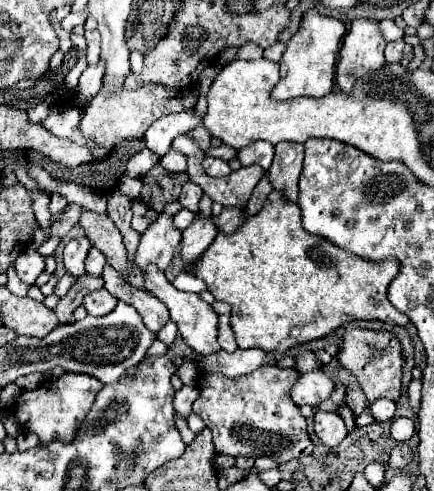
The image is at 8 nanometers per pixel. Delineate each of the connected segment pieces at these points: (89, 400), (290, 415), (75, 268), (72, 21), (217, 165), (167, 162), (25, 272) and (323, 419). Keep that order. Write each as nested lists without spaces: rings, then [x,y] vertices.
[[[64,373],[58,379],[48,379],[42,387],[34,391],[22,391],[16,405],[14,415],[16,421],[26,429],[40,437],[40,443],[50,441],[72,441],[80,423],[88,415],[96,393],[102,389],[102,383],[92,379],[90,375],[80,373]]]
[[[264,365],[238,379],[202,375],[198,379],[200,397],[196,399],[192,411],[202,417],[208,429],[212,429],[216,453],[232,457],[268,455],[278,463],[310,455],[312,441],[306,431],[306,419],[290,399],[290,389],[298,377],[300,373],[296,369],[280,369],[276,365]]]
[[[80,235],[80,237],[72,239],[72,241],[64,247],[64,267],[66,267],[66,273],[72,275],[76,281],[86,275],[84,259],[86,259],[90,247],[92,247],[92,243],[88,241],[86,235]]]
[[[87,7],[82,12],[70,12],[65,19],[62,20],[61,25],[62,27],[70,32],[74,27],[80,24],[84,24],[86,21],[86,18],[88,16]]]
[[[204,157],[204,171],[210,175],[210,177],[228,177],[232,173],[228,161],[222,161],[222,159],[214,159],[214,157]]]
[[[170,147],[170,151],[160,159],[160,165],[170,173],[184,173],[186,171],[186,155]]]
[[[24,249],[14,261],[14,267],[16,267],[16,275],[20,277],[20,281],[24,281],[26,285],[34,285],[34,279],[46,267],[46,259],[38,255],[36,249]]]
[[[316,411],[314,431],[318,439],[328,447],[336,447],[346,437],[346,425],[342,417],[338,413],[328,413],[328,411]]]

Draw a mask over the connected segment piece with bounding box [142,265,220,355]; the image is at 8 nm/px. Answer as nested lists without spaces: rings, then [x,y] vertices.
[[[148,265],[144,271],[144,291],[154,295],[156,299],[160,299],[162,303],[166,303],[168,311],[170,311],[170,319],[176,323],[178,333],[182,337],[182,341],[196,353],[200,355],[208,355],[208,353],[218,353],[220,345],[218,345],[218,315],[212,309],[210,303],[204,303],[200,299],[200,295],[196,293],[184,293],[178,291],[166,277],[164,273],[156,267],[156,265]]]

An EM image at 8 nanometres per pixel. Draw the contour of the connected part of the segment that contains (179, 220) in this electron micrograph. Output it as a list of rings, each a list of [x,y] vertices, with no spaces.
[[[182,209],[180,213],[176,213],[174,215],[174,223],[176,223],[176,227],[180,229],[180,231],[184,231],[186,227],[190,227],[190,223],[194,221],[194,213],[192,211],[188,211],[188,209]]]

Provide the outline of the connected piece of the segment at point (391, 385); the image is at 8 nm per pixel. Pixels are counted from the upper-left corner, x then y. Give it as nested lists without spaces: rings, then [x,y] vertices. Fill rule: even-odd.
[[[350,329],[344,337],[344,347],[340,349],[340,365],[350,371],[360,383],[366,401],[374,403],[380,397],[388,397],[396,401],[400,397],[400,379],[402,379],[402,347],[394,333],[384,331],[368,331],[368,329]]]

